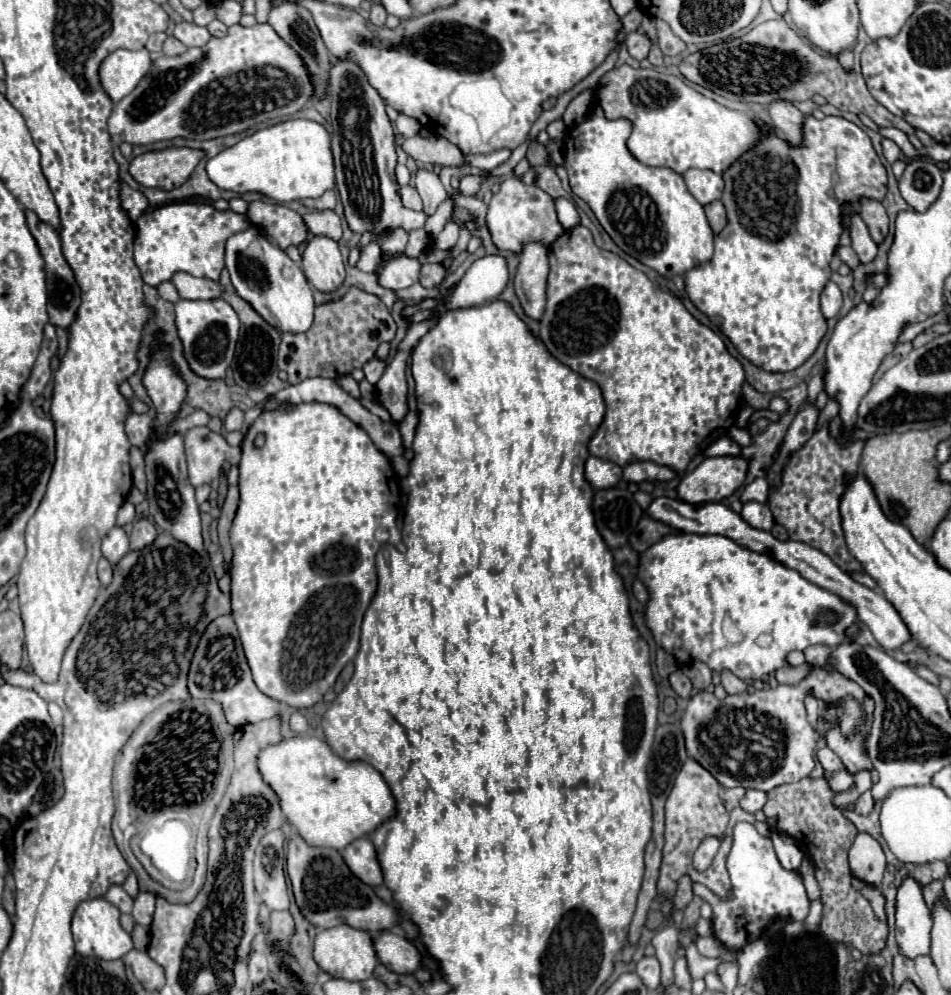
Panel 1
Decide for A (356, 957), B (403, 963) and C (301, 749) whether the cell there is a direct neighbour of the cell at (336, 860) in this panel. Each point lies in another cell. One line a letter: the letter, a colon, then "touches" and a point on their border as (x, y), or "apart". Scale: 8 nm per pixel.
A: touches (348, 926)
B: touches (383, 930)
C: touches (316, 846)

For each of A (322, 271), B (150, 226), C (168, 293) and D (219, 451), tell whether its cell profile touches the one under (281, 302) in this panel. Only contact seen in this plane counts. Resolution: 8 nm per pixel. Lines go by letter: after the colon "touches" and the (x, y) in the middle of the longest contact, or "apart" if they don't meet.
A: touches (305, 277)
B: touches (226, 241)
C: apart
D: apart

